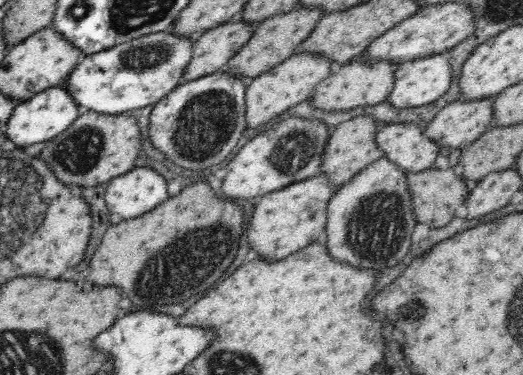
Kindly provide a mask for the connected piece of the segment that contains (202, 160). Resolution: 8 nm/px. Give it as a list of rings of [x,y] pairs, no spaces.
[[[226,68],[182,82],[153,106],[149,117],[152,145],[186,170],[202,170],[220,164],[236,148],[248,127],[245,117],[247,84],[246,78],[230,75]]]

